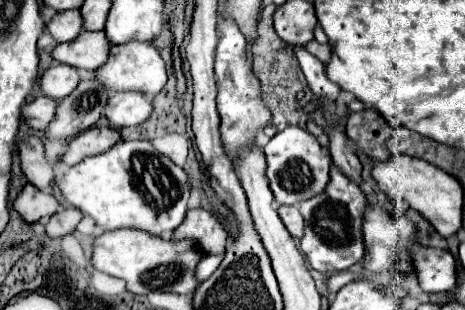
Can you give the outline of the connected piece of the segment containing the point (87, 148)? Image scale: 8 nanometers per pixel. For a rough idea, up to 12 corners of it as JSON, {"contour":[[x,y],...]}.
{"contour":[[108,126],[78,134],[62,160],[68,166],[112,148],[120,134]]}

